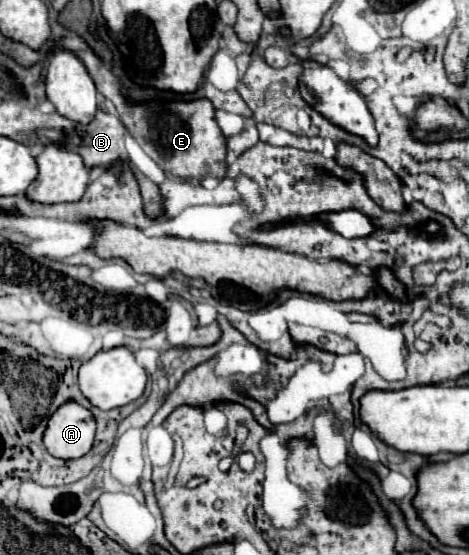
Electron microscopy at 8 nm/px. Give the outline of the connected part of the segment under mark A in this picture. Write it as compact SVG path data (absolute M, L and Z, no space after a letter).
M68 401L52 413L44 433L44 445L54 457L78 459L92 449L94 433L94 415L76 401Z

